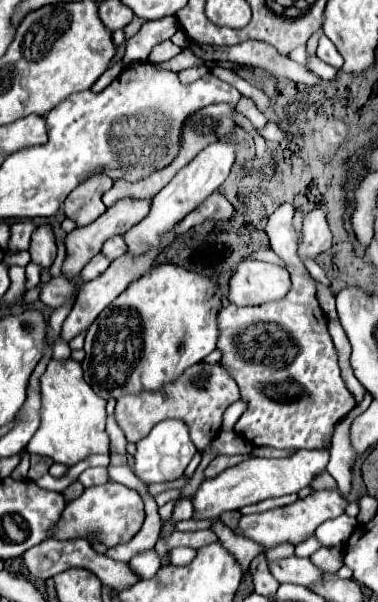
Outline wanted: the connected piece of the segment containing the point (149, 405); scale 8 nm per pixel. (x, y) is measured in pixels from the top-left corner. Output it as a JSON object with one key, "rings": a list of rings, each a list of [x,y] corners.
{"rings":[[[193,364],[173,384],[165,384],[159,392],[141,392],[139,396],[121,396],[117,400],[115,418],[129,442],[145,438],[151,428],[167,418],[177,418],[189,424],[191,440],[199,450],[205,450],[221,430],[221,416],[229,404],[239,400],[239,388],[221,364]]]}

